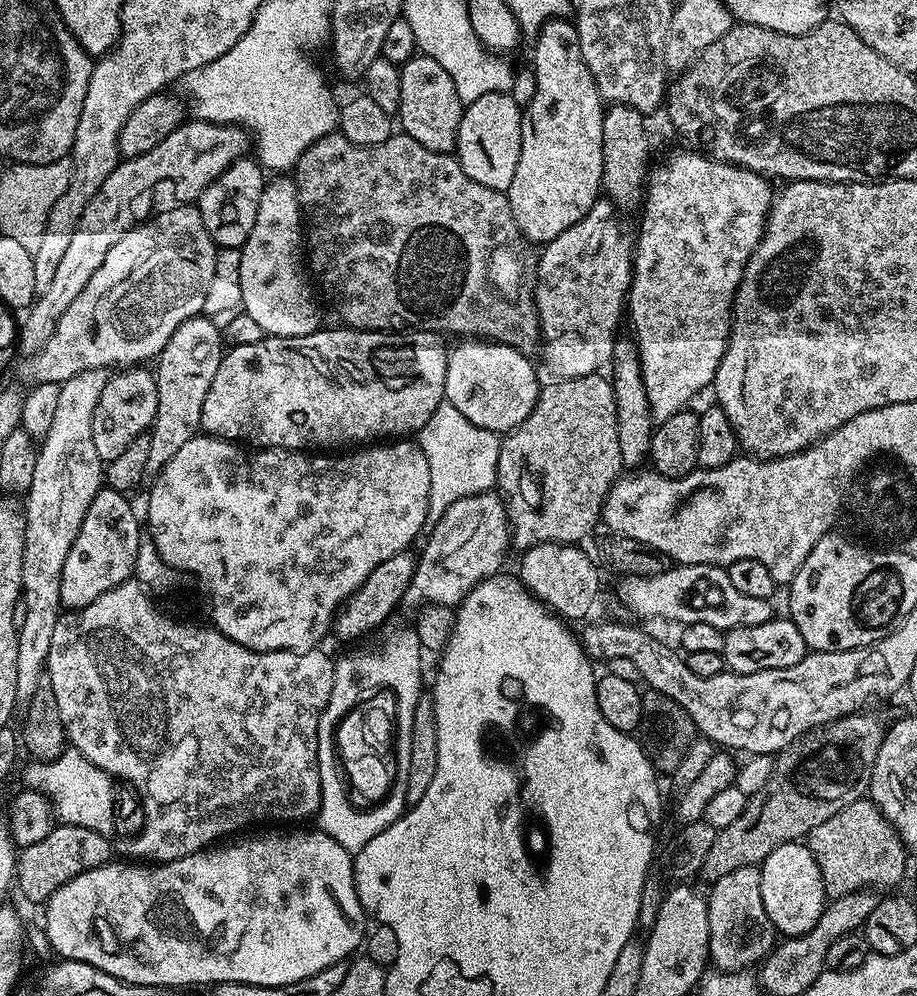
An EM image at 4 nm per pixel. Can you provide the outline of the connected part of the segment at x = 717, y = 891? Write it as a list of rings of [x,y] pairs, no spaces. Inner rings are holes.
[[[759,867],[735,868],[730,874],[714,881],[709,888],[712,889],[707,889],[706,895],[710,918],[708,959],[711,967],[718,972],[742,972],[759,965],[778,943],[777,930],[770,922],[770,914],[766,914],[766,906],[762,906],[762,878]]]

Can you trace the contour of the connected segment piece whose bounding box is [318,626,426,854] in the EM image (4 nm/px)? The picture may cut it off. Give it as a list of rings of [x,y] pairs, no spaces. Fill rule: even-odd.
[[[408,626],[408,628],[398,629],[385,644],[380,644],[377,648],[370,649],[369,652],[356,652],[353,656],[344,656],[341,660],[335,661],[334,690],[330,690],[330,702],[326,706],[326,710],[322,710],[322,718],[318,722],[318,774],[324,772],[324,780],[336,780],[336,774],[342,770],[336,751],[336,728],[343,724],[345,716],[349,715],[356,705],[367,697],[364,696],[367,692],[372,692],[375,688],[389,688],[396,695],[396,748],[400,751],[400,761],[395,761],[394,779],[388,795],[379,804],[364,806],[356,809],[355,812],[348,812],[348,808],[332,808],[332,820],[336,820],[336,824],[332,824],[332,828],[324,831],[330,838],[334,838],[334,842],[341,844],[350,853],[360,852],[362,846],[366,846],[366,842],[370,842],[370,838],[374,838],[374,834],[382,834],[382,830],[389,828],[406,811],[408,804],[406,774],[410,770],[410,730],[414,726],[414,710],[422,698],[423,692],[420,691],[424,688],[424,659],[426,659],[426,653],[420,647],[416,629]]]

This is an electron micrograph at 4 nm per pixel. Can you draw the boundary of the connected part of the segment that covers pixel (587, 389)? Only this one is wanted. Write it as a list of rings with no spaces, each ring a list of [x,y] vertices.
[[[607,375],[579,376],[545,383],[534,410],[518,427],[501,439],[496,488],[508,509],[510,540],[517,549],[539,544],[576,544],[602,520],[604,500],[622,465],[618,450],[616,403],[612,381]]]

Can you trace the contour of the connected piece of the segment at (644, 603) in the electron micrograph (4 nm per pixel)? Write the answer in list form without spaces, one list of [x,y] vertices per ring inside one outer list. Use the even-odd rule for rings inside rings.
[[[676,564],[665,568],[662,574],[653,576],[626,576],[619,581],[616,592],[620,600],[636,616],[653,616],[656,620],[677,620],[677,625],[706,622],[721,630],[741,628],[742,626],[762,626],[762,622],[774,619],[772,600],[766,598],[750,598],[742,594],[730,582],[727,571],[714,564]]]

